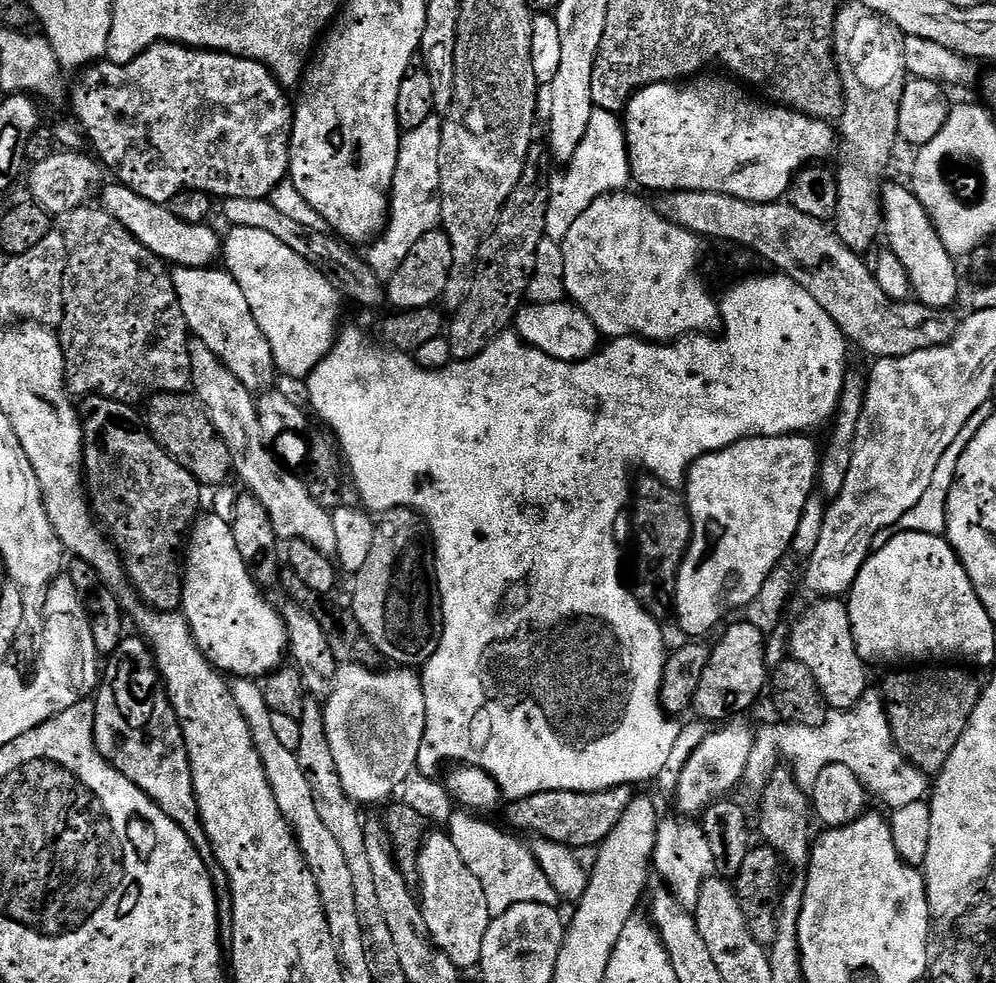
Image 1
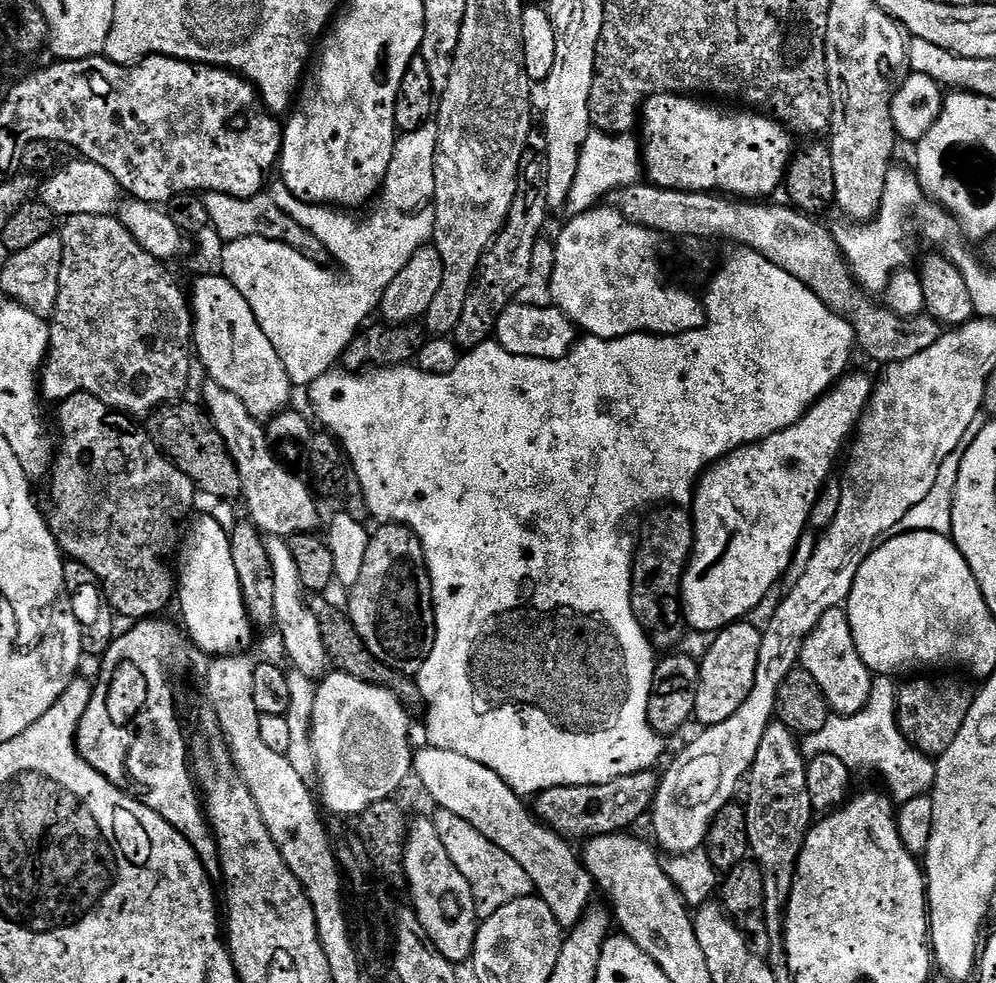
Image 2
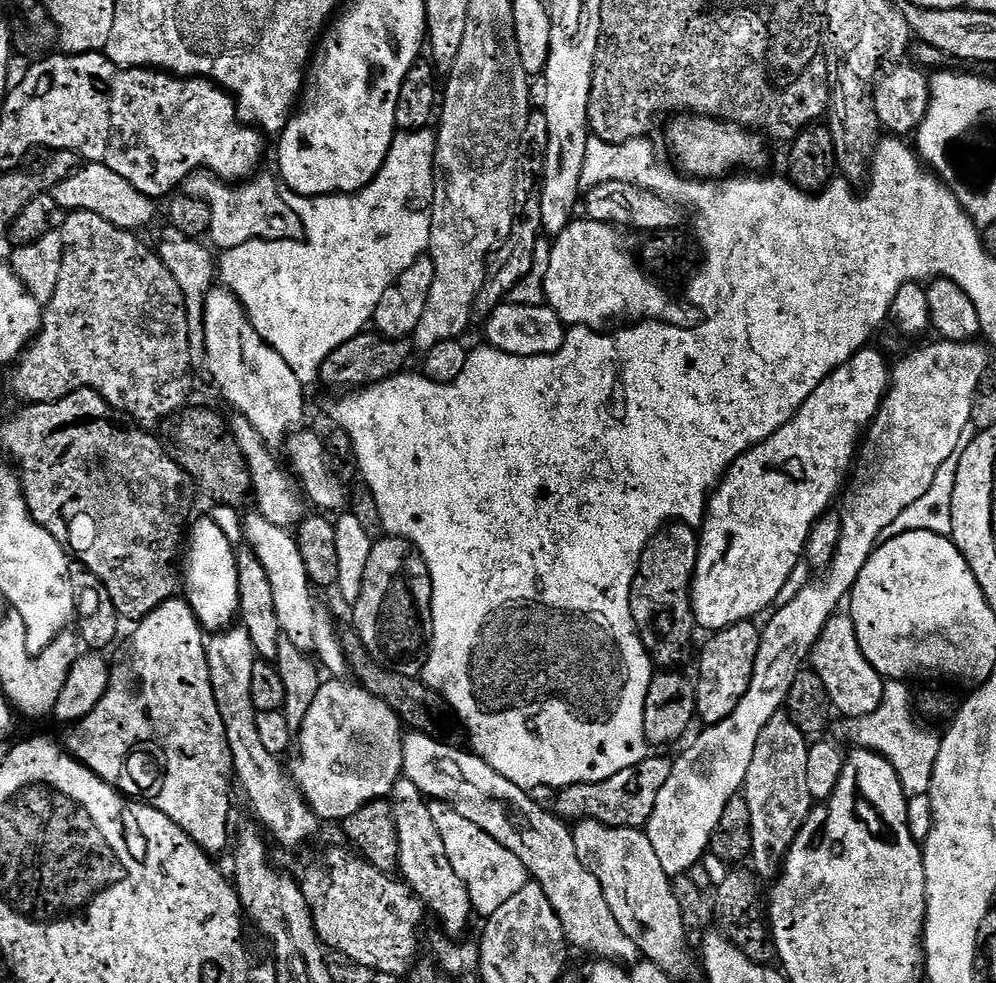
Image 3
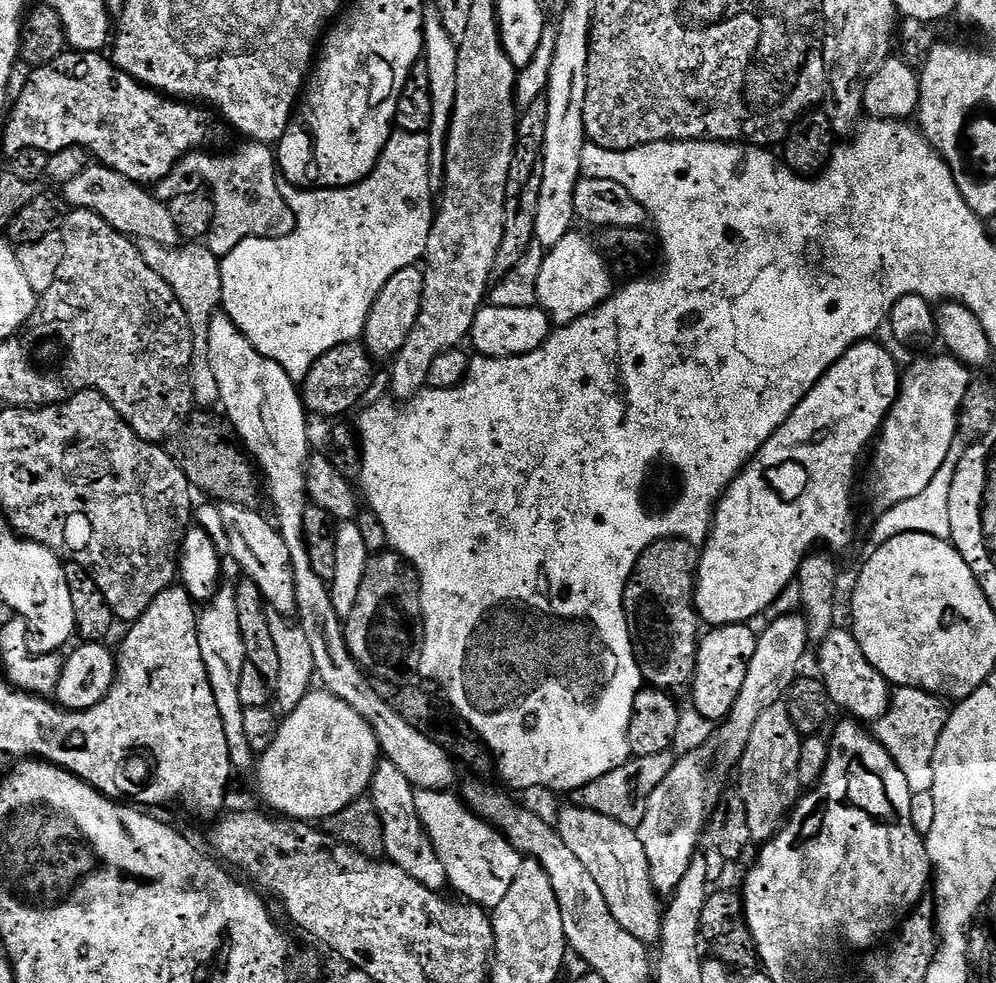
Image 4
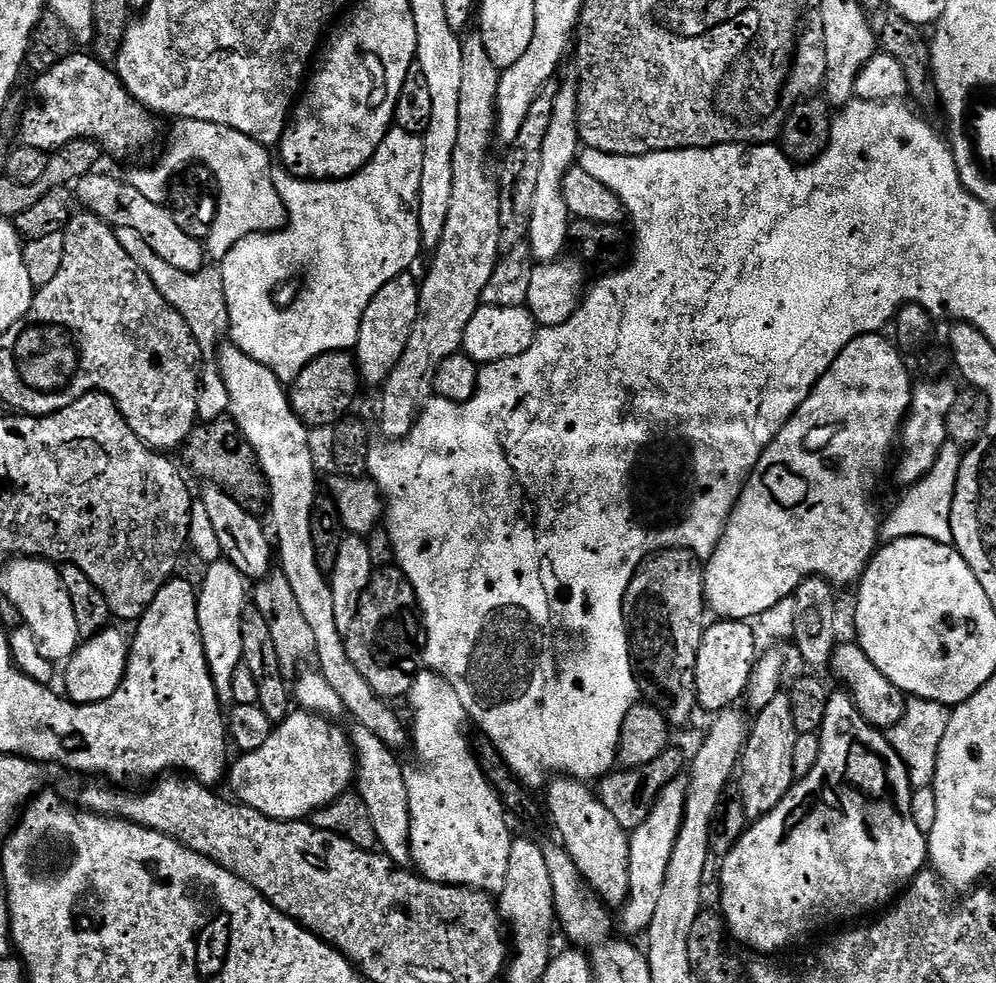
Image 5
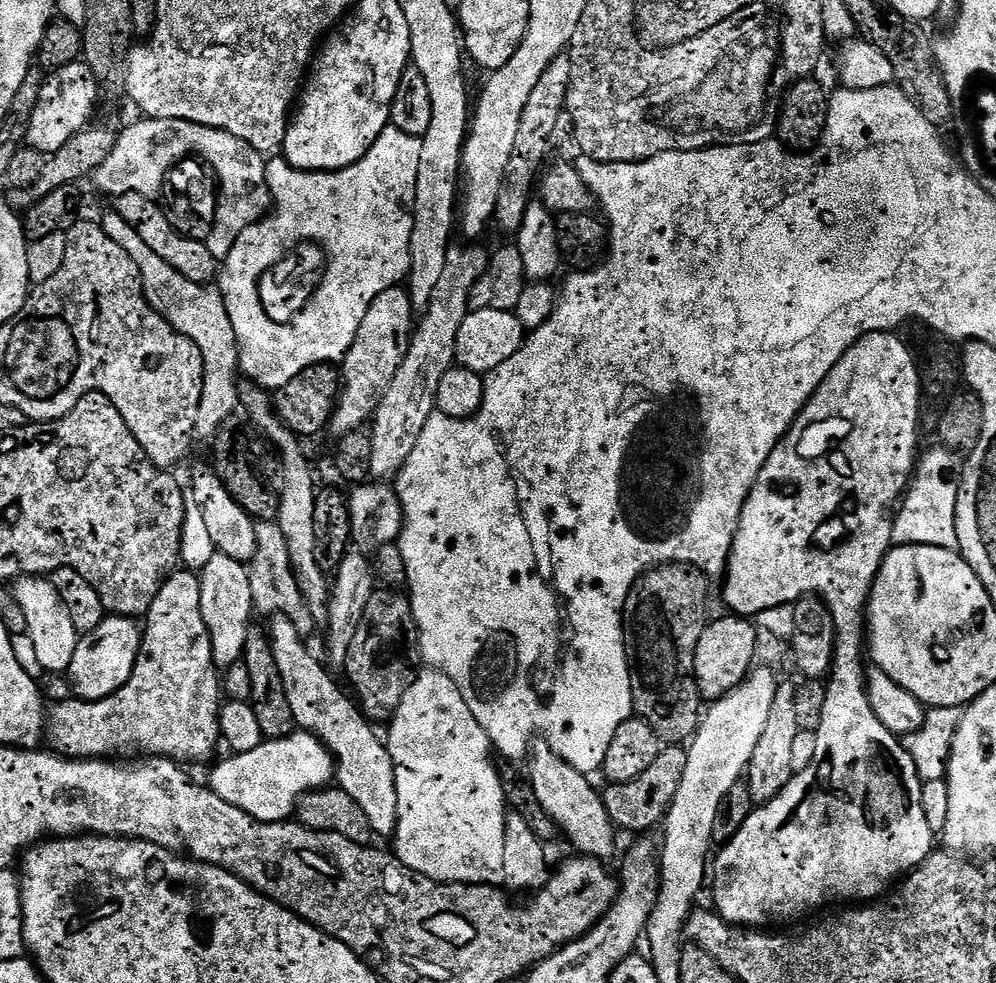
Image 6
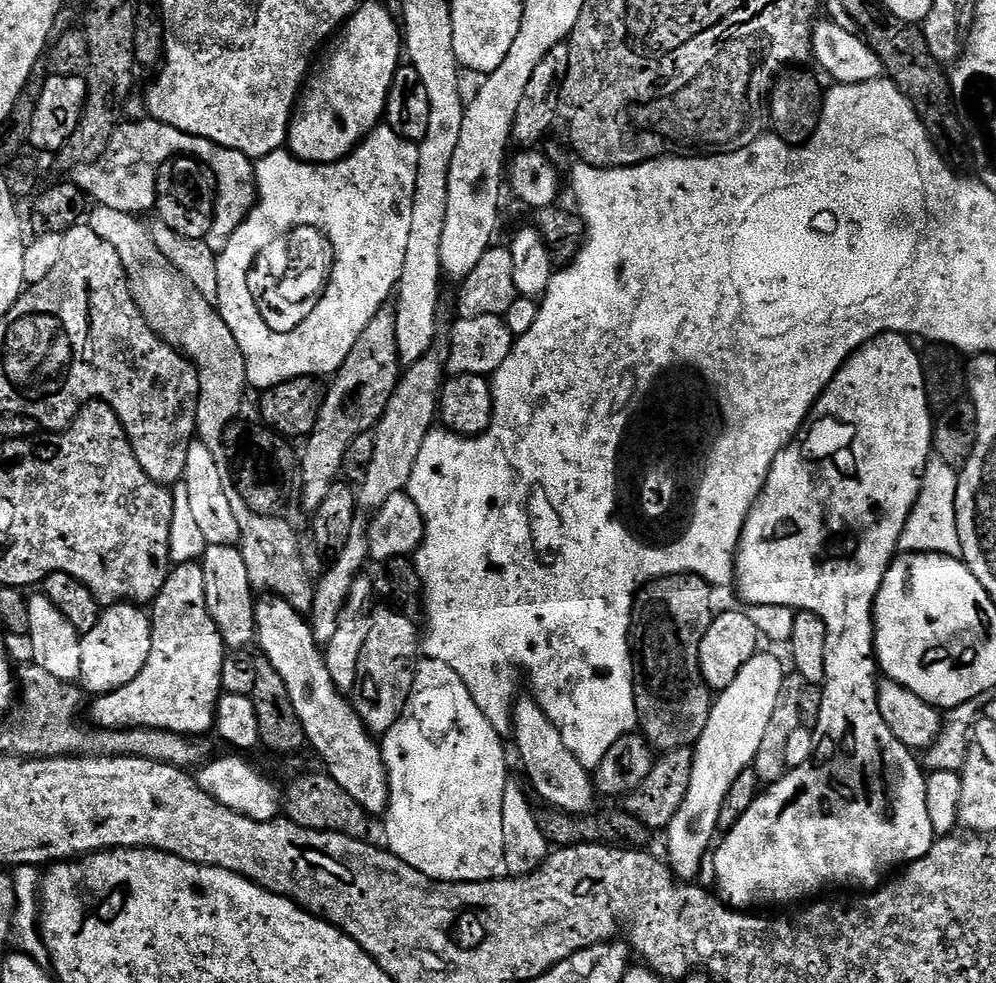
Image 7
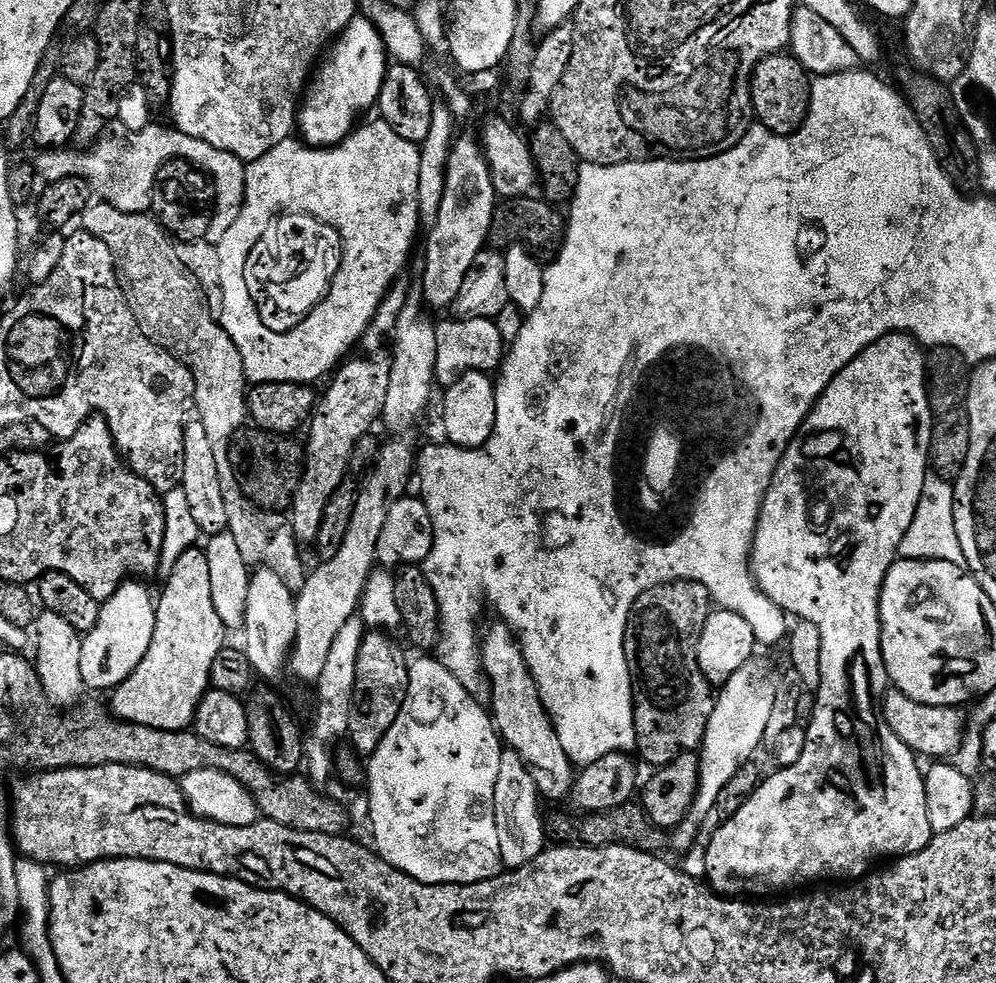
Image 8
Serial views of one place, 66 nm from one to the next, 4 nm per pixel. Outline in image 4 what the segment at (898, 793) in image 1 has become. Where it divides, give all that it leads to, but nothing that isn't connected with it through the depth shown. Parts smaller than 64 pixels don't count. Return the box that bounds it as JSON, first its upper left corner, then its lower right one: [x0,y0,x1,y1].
[874,687,949,794]

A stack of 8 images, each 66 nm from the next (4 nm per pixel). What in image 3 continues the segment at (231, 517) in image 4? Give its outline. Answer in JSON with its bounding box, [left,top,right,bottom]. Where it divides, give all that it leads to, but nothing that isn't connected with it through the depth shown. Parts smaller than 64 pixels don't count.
[244,510,318,653]

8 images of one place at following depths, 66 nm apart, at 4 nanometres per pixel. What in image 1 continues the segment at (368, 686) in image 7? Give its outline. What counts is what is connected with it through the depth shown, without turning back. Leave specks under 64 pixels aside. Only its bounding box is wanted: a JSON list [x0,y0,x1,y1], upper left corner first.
[351,508,441,670]

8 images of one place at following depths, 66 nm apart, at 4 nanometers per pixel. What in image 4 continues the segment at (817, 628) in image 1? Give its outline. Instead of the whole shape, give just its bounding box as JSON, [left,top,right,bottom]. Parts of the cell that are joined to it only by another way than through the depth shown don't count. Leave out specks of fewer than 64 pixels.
[818,626,892,722]

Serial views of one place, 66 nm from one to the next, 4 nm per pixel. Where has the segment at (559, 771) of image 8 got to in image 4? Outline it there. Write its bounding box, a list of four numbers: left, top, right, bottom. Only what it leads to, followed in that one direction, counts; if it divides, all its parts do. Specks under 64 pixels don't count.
[554,807,664,945]

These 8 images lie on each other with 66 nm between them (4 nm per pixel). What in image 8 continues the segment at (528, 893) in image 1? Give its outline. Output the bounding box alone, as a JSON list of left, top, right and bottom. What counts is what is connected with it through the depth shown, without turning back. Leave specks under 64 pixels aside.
[366,654,505,884]

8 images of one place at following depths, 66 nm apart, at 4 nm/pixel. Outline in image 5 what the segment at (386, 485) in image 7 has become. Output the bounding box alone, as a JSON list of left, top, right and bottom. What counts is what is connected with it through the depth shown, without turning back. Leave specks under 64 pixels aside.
[380,34,502,442]

